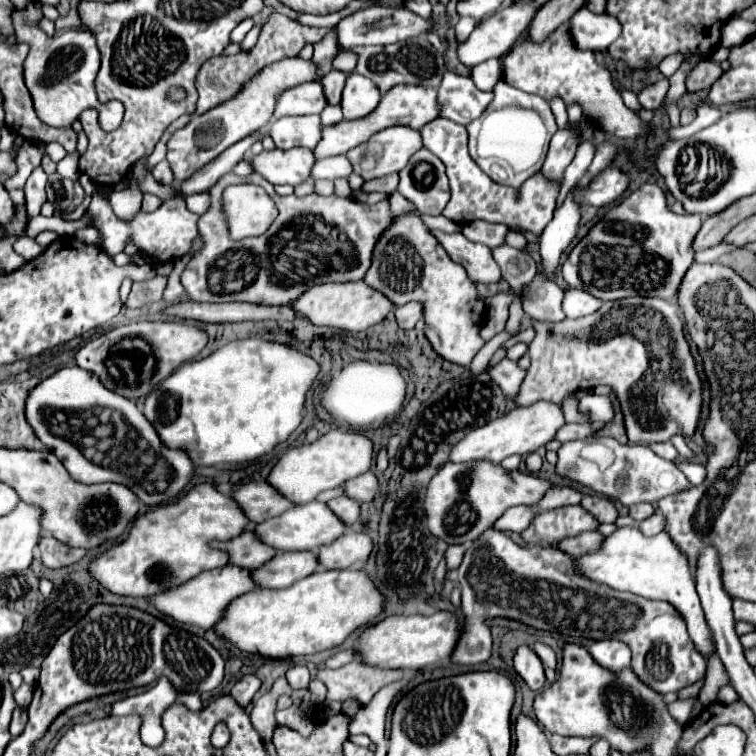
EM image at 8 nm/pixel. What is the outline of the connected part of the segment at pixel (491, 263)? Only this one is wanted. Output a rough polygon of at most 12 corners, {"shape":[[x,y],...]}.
{"shape":[[431,230],[473,282],[497,282],[491,250],[461,232]]}

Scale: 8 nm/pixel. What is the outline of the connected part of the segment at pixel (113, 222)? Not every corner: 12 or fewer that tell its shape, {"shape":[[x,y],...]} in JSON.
{"shape":[[101,194],[87,214],[109,256],[131,242],[153,264],[189,252],[197,214],[183,198],[125,222]]}

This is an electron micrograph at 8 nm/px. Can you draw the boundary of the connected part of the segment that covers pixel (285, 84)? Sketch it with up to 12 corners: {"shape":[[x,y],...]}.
{"shape":[[285,58],[237,98],[191,116],[167,146],[175,182],[191,178],[273,118],[277,90],[313,80]]}

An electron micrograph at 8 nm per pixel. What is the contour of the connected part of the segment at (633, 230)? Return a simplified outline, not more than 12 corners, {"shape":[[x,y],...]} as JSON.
{"shape":[[643,184],[563,262],[599,300],[673,300],[699,214]]}

